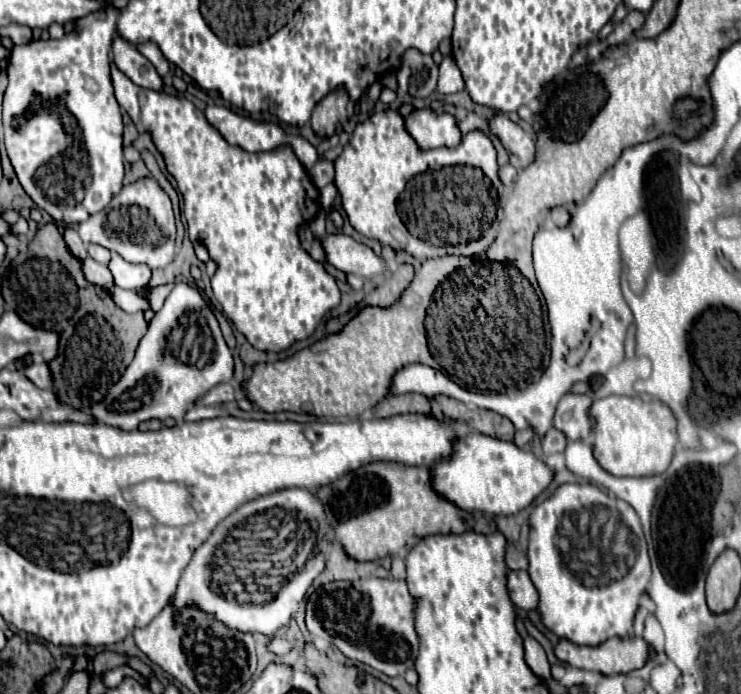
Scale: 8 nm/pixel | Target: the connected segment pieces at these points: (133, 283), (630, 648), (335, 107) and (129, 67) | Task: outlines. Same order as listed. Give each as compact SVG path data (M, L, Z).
M113 253L109 261L109 271L113 273L115 285L123 289L139 289L145 287L151 279L151 269L147 265L133 265L125 261L121 255Z
M613 637L597 647L581 647L561 639L553 651L561 663L603 675L629 673L649 659L647 643L637 637Z
M343 87L327 93L313 109L311 113L311 127L319 135L331 135L337 125L341 125L345 119L349 119L355 111L355 101L347 95Z
M115 37L111 59L135 85L157 93L163 91L163 79L157 75L155 67L143 55L139 55L139 51L125 39Z

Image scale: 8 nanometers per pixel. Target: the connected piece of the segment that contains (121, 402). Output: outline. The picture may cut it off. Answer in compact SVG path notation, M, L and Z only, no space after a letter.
M177 283L165 305L151 319L145 337L139 341L135 359L127 367L127 373L109 389L107 397L95 405L91 413L99 423L133 431L139 423L149 419L181 419L203 393L231 379L233 357L223 339L217 317L197 287Z

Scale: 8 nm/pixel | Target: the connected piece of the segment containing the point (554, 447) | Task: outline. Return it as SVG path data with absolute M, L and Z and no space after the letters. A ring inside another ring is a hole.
M551 427L543 437L543 453L545 453L545 457L551 457L555 453L563 453L565 445L567 445L567 439L555 427Z

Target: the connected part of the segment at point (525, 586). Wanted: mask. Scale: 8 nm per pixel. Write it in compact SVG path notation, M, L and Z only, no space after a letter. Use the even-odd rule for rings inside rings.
M509 571L507 591L515 607L531 611L537 607L537 589L525 571Z

